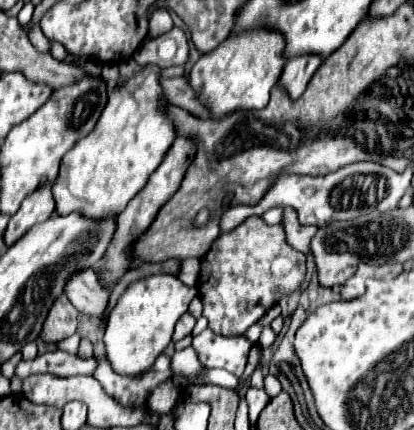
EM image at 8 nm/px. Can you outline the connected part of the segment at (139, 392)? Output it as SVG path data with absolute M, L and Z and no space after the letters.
M159 355L155 359L155 363L151 365L151 369L139 377L117 375L111 369L111 363L107 361L107 357L97 357L97 367L95 367L93 377L101 383L101 387L107 391L107 395L111 395L117 403L121 403L121 405L145 405L147 395L157 385L161 385L163 381L167 381L171 377L169 357Z

